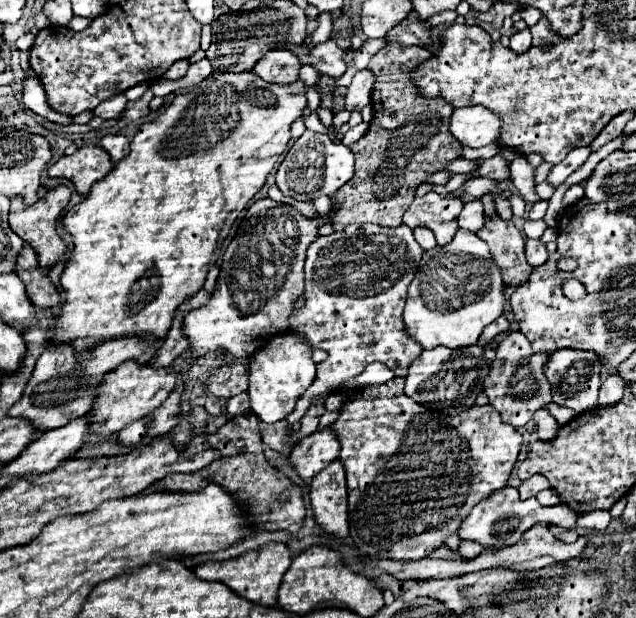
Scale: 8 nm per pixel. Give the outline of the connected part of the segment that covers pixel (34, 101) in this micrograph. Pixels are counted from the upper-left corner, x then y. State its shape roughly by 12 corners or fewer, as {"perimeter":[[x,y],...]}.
{"perimeter":[[33,72],[23,84],[23,102],[35,114],[57,124],[69,124],[69,116],[47,106],[45,90]]}

